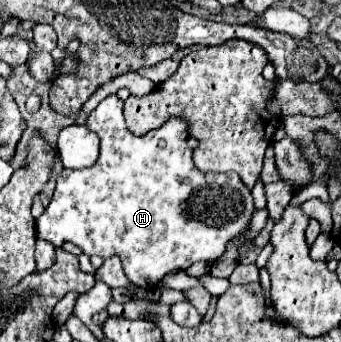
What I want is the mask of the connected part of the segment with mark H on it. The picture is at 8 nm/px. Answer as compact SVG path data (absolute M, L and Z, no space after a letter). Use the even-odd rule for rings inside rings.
M112 94L104 98L90 114L86 126L100 138L100 156L90 168L64 168L56 178L54 196L36 220L36 236L60 248L64 242L76 244L86 256L98 254L102 258L120 256L124 274L140 288L154 288L168 272L188 270L194 262L214 262L226 250L226 242L238 238L246 230L254 212L252 194L244 188L240 176L234 172L200 174L192 162L188 148L188 124L180 116L172 116L160 128L144 136L134 136L122 116L122 100Z

